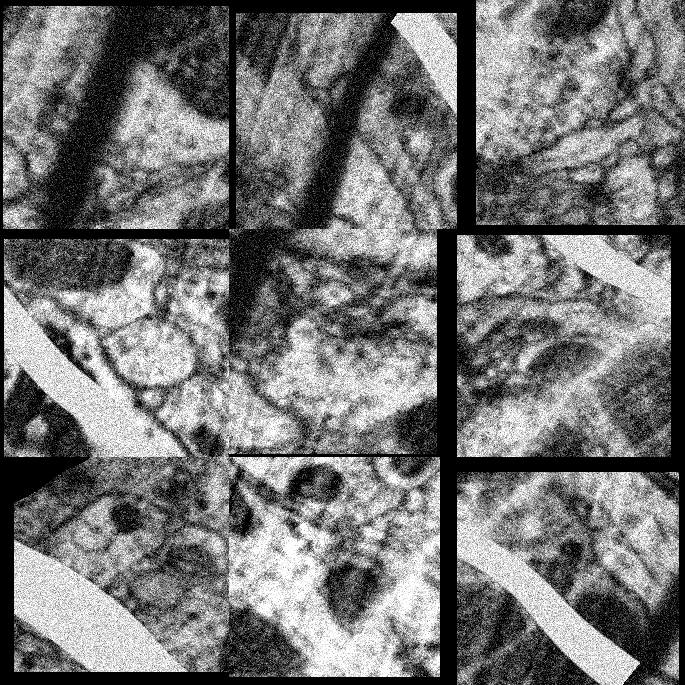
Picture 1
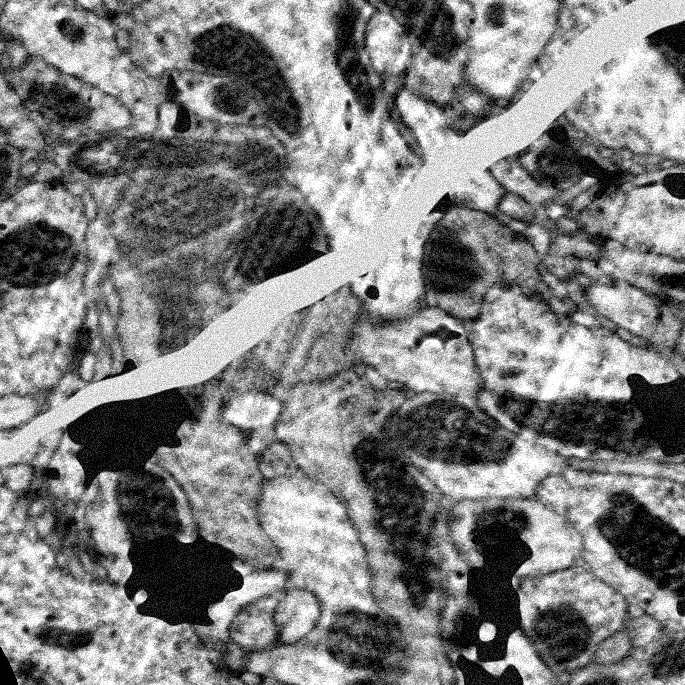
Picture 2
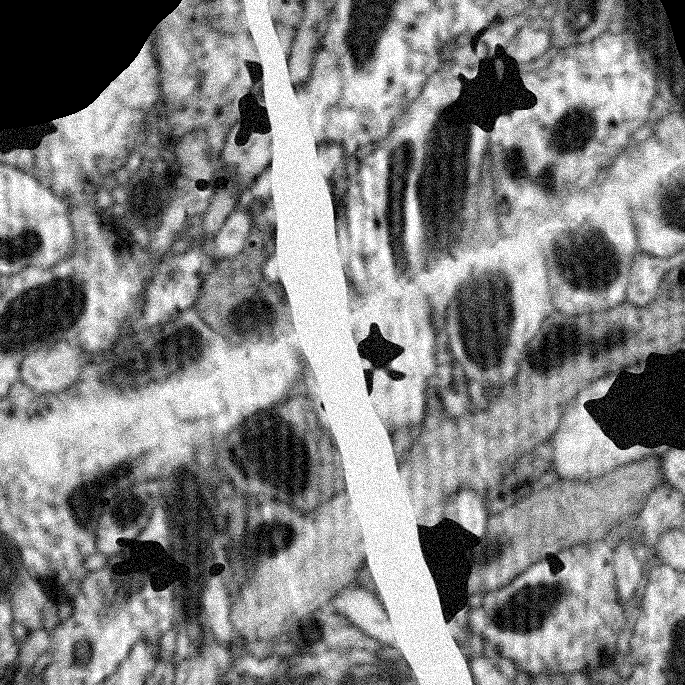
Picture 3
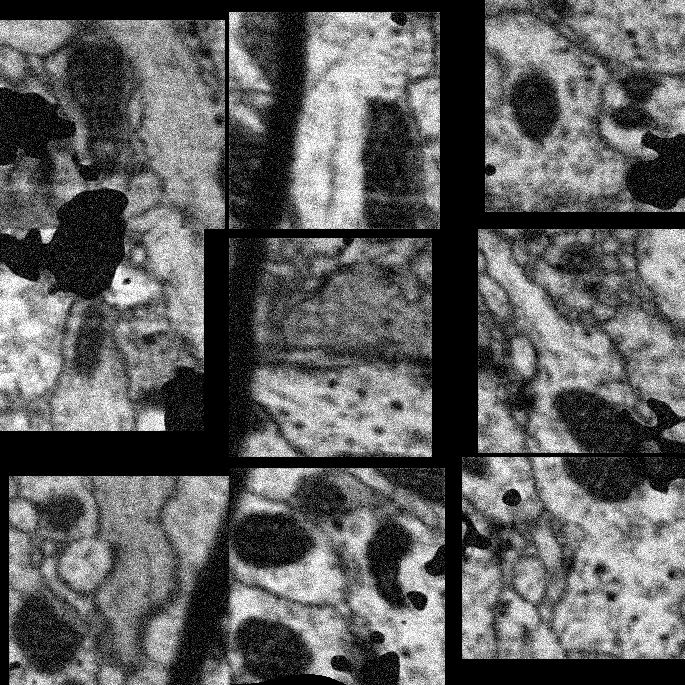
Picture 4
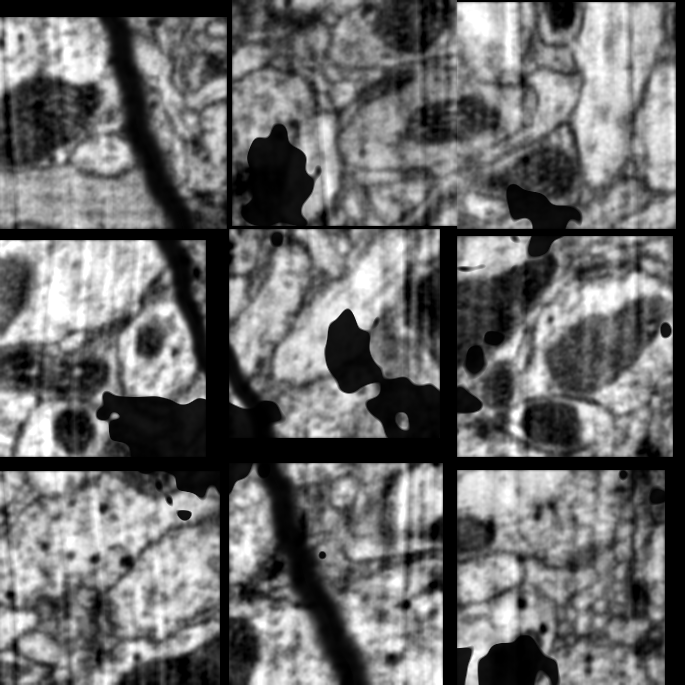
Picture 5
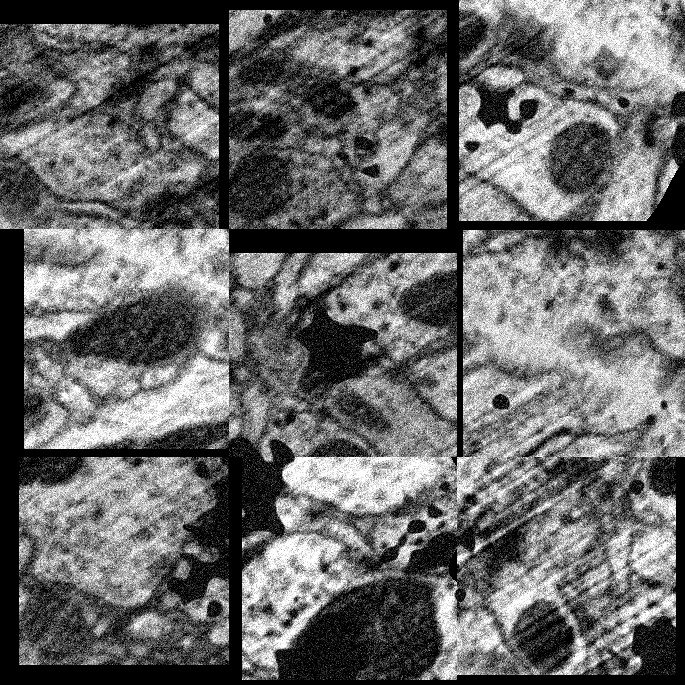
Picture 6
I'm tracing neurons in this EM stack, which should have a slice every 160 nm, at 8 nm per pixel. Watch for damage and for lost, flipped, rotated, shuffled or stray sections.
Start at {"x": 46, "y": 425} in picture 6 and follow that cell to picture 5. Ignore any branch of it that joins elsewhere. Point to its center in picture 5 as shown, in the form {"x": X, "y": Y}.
{"x": 557, "y": 93}

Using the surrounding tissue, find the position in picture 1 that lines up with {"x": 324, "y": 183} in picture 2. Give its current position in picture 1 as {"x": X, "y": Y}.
{"x": 618, "y": 549}

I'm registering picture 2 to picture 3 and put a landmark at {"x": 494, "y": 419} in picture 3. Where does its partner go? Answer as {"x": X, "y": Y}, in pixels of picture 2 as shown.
{"x": 329, "y": 435}

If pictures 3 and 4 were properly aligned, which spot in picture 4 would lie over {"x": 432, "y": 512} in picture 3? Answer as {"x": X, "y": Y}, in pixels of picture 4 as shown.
{"x": 180, "y": 266}

